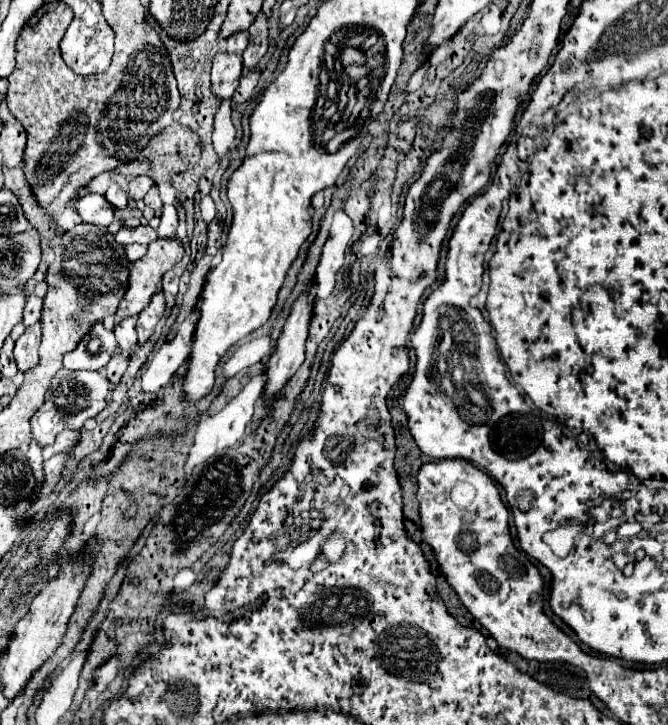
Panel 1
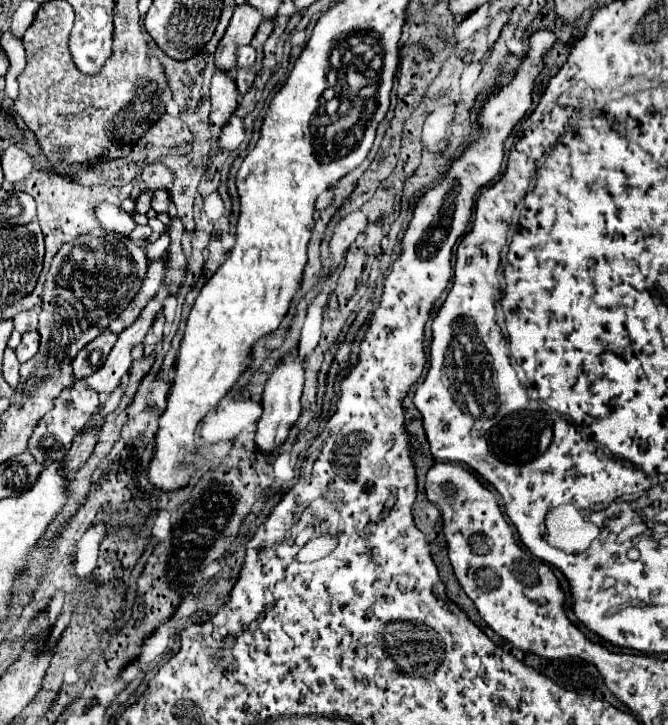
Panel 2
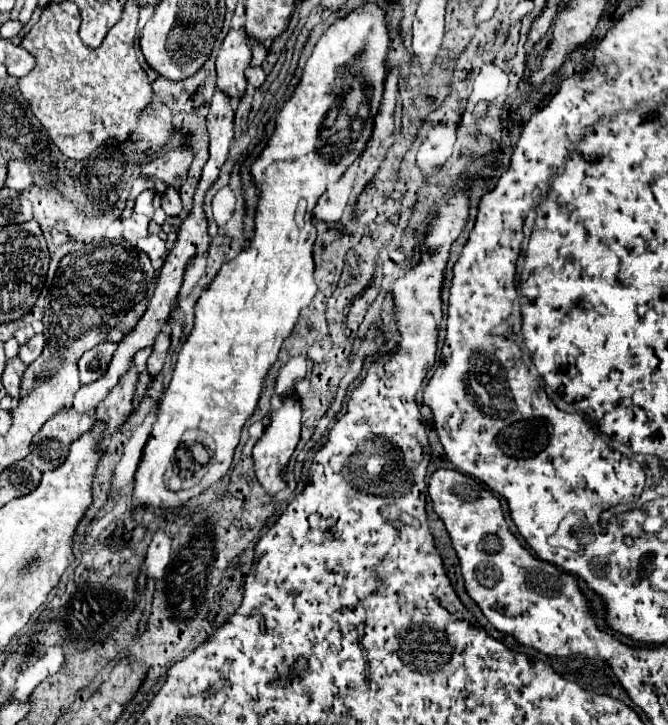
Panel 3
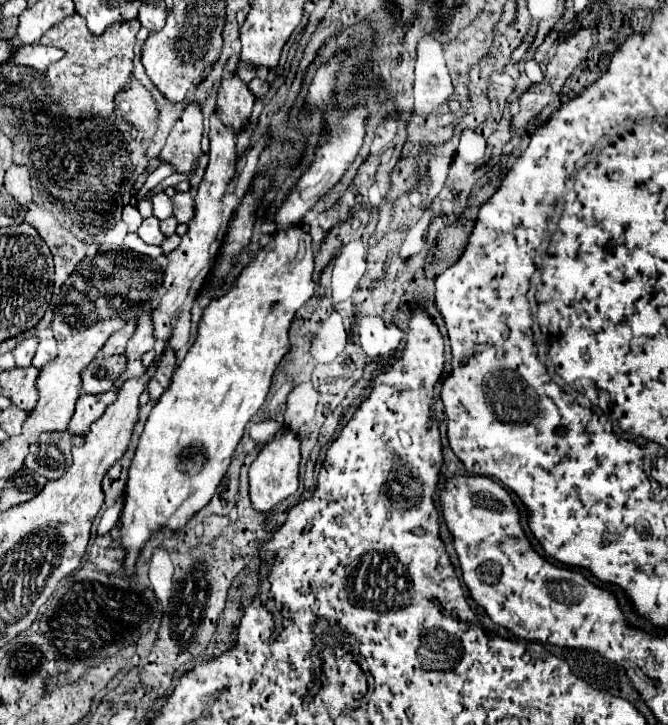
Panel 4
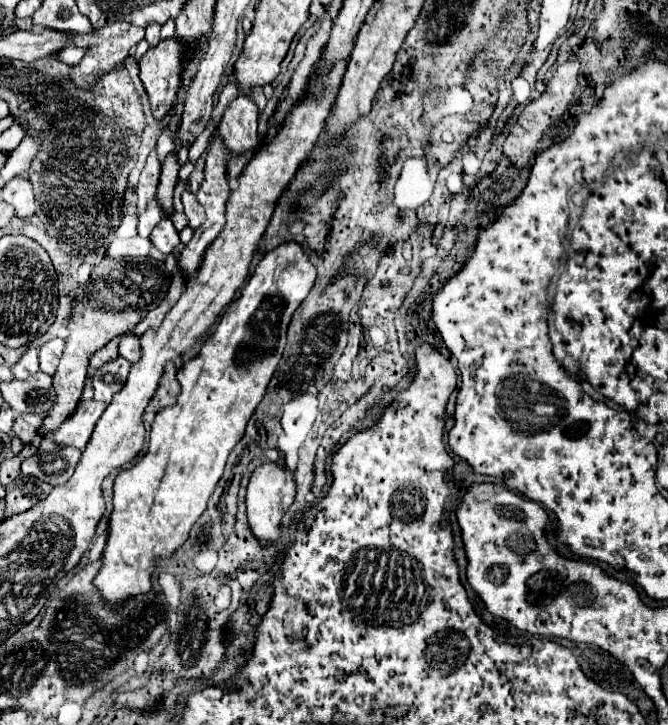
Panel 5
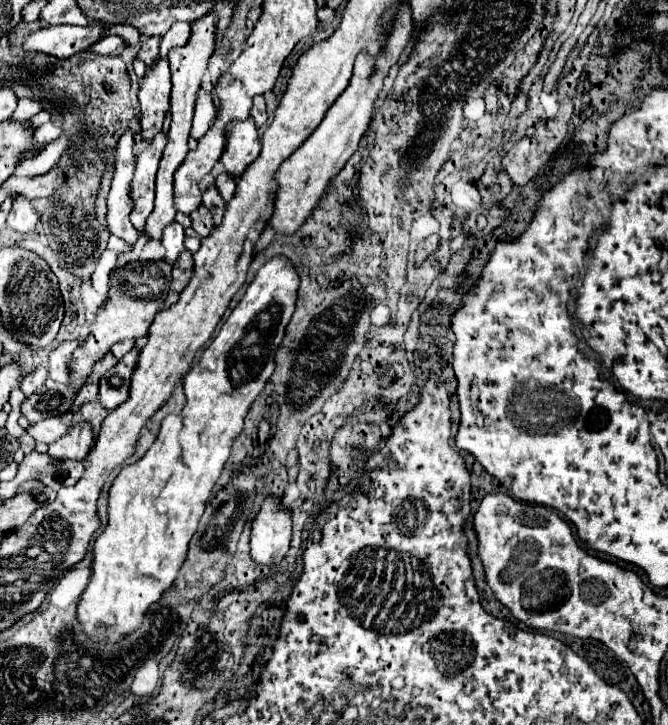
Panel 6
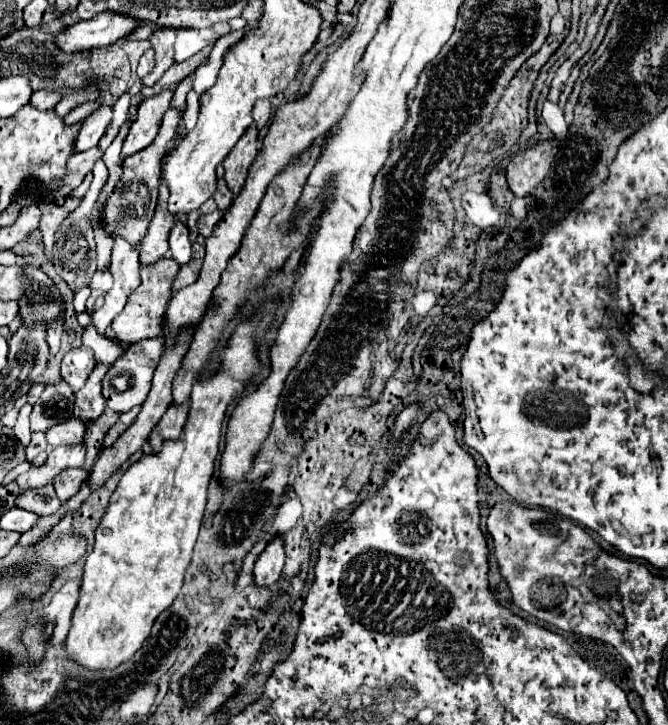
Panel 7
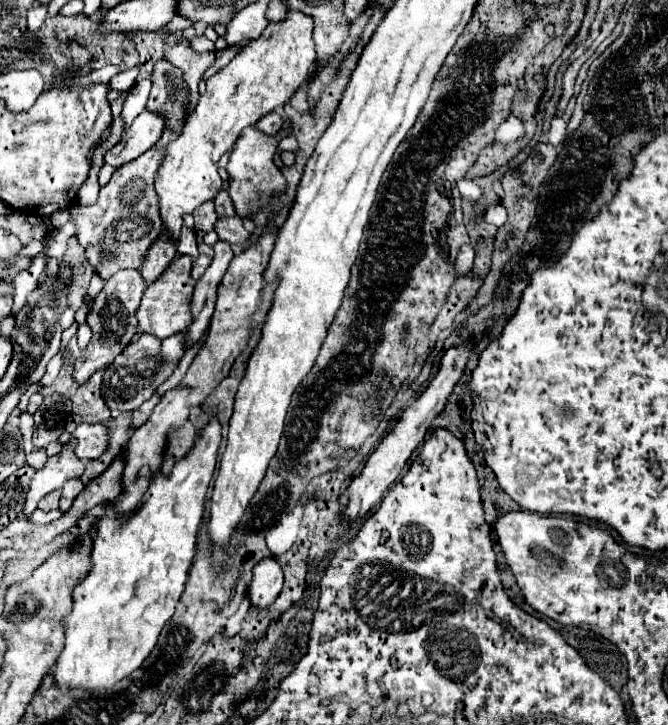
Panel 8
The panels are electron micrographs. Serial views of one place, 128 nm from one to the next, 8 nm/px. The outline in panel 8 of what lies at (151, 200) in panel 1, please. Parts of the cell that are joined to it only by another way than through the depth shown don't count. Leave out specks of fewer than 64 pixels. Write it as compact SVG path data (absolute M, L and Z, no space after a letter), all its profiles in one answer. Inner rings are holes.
M232 216L232 218L218 218L216 222L216 228L218 236L222 240L226 240L228 244L244 244L244 242L250 242L252 238L252 232L248 232L244 228L244 222L240 216Z

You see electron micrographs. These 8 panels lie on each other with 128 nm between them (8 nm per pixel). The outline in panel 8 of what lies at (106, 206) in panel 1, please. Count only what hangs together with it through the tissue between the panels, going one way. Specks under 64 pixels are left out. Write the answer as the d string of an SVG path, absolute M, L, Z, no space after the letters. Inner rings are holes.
M184 226L182 228L182 234L180 234L180 240L178 240L178 248L176 248L180 254L186 254L190 256L192 260L198 258L198 244L196 244L196 234L192 228Z

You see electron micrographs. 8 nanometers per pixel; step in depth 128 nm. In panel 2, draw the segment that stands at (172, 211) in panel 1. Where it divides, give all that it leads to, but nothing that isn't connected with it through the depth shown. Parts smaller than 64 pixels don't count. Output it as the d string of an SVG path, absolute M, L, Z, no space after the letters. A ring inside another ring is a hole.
M162 234L152 246L144 246L144 250L146 250L146 254L148 254L150 260L160 260L160 258L166 256L166 252L168 252L168 244L170 244L168 234Z

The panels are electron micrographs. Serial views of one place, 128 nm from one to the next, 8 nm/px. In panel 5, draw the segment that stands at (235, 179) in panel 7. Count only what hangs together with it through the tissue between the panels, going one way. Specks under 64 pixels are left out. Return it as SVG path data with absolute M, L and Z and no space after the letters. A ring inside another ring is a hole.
M240 94L228 106L218 126L218 136L232 156L242 156L258 148L258 108L250 96Z

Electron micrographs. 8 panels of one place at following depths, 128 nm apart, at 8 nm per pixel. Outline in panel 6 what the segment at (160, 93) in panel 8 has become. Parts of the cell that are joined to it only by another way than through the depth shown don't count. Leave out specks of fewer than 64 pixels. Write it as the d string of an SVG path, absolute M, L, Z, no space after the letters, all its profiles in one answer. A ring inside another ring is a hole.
M150 36L144 38L140 50L138 50L138 60L142 60L146 66L150 66L154 62L154 58L158 56L158 46L160 46L160 36Z

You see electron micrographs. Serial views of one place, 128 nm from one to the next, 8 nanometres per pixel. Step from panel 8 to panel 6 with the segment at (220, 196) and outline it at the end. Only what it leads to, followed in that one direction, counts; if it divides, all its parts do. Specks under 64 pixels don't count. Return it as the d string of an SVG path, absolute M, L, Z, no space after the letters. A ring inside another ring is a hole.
M222 172L216 178L216 190L220 192L220 196L228 202L234 196L234 188L236 188L236 180L232 176L226 176L226 172Z

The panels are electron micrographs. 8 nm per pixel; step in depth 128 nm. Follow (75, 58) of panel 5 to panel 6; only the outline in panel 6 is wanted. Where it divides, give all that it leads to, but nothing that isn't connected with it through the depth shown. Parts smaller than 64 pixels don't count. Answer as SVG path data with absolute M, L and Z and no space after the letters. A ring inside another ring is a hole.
M104 36L104 40L100 40L96 46L92 46L92 52L100 52L100 54L114 54L118 46L122 46L124 40L122 36Z

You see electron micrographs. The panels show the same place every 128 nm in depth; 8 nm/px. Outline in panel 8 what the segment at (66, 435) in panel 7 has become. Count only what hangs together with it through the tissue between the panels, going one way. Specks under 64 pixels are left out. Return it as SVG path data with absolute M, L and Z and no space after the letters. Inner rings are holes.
M78 424L72 432L78 438L76 456L82 460L96 460L108 450L108 428L106 424Z

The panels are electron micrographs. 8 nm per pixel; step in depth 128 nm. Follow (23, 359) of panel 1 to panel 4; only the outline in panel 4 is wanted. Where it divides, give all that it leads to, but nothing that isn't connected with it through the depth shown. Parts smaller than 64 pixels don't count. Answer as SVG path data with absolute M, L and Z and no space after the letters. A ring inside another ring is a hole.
M54 338L40 340L40 344L38 344L38 350L36 350L36 356L34 356L34 362L32 362L32 364L34 364L36 368L42 368L42 366L46 366L48 362L52 362L56 356L58 356L56 340L54 340Z

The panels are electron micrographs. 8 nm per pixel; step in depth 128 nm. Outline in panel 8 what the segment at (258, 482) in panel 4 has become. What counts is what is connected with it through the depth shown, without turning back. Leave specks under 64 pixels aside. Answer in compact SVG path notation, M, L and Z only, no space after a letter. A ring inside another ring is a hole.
M266 558L254 566L254 576L248 586L248 598L254 608L266 610L274 604L282 590L282 570L274 558Z

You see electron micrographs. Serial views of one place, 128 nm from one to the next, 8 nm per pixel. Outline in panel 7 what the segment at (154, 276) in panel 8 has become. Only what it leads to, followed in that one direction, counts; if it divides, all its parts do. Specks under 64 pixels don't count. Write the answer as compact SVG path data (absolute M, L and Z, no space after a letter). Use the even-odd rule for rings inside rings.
M160 184L160 200L156 206L156 214L146 232L148 236L144 236L144 240L140 242L140 262L144 266L156 264L168 252L168 236L170 228L174 226L174 216L170 216L166 202L166 184Z

